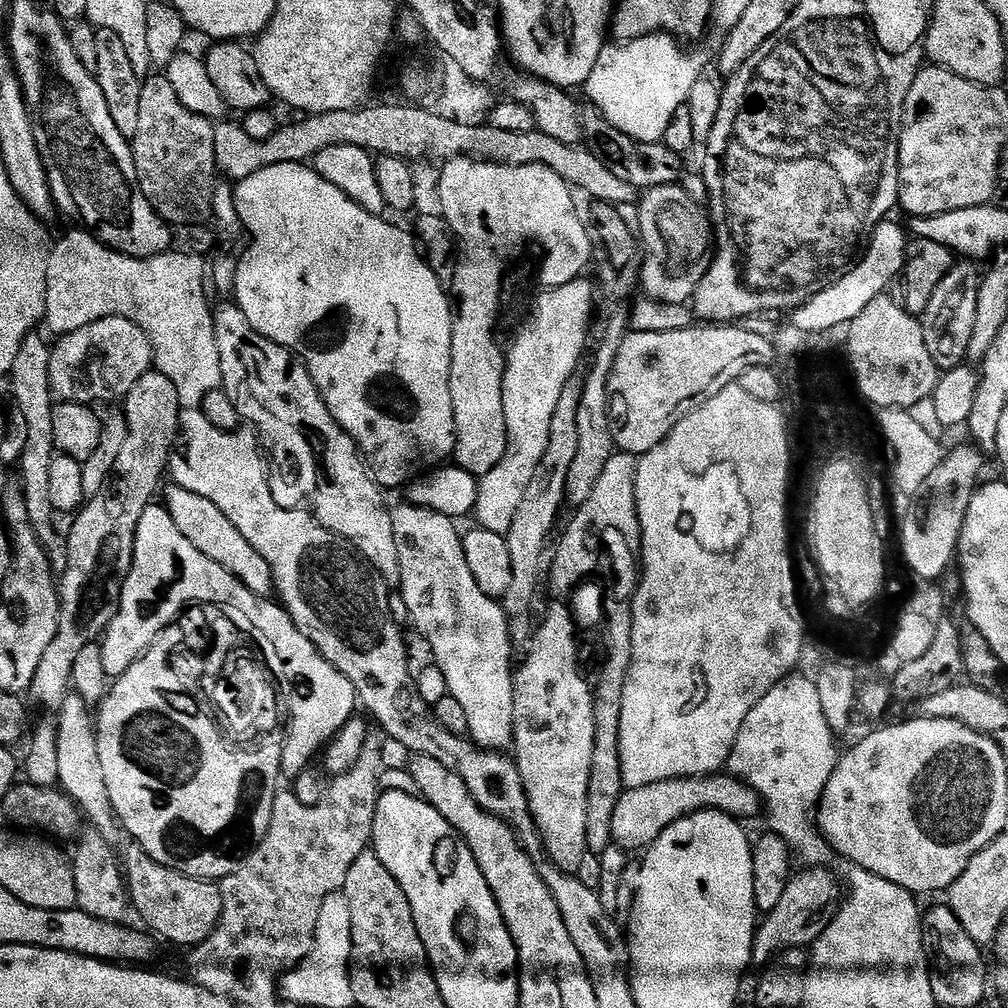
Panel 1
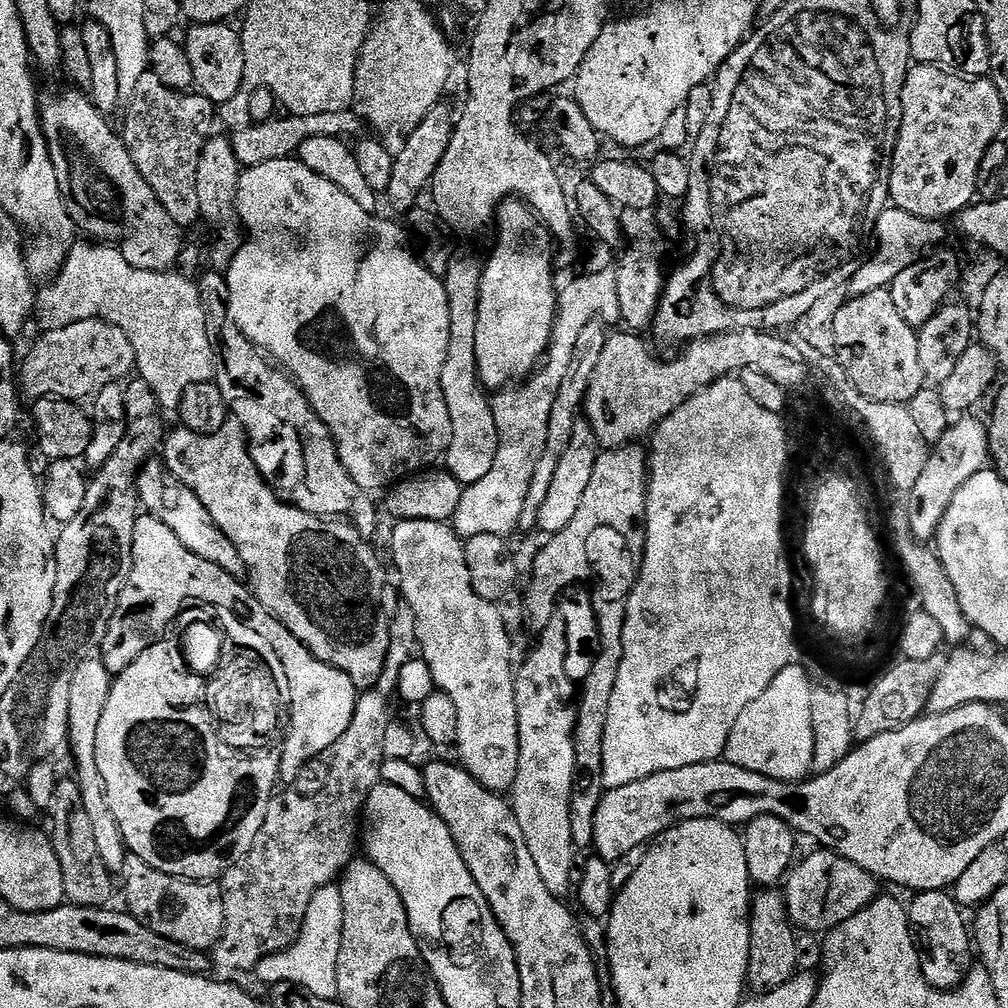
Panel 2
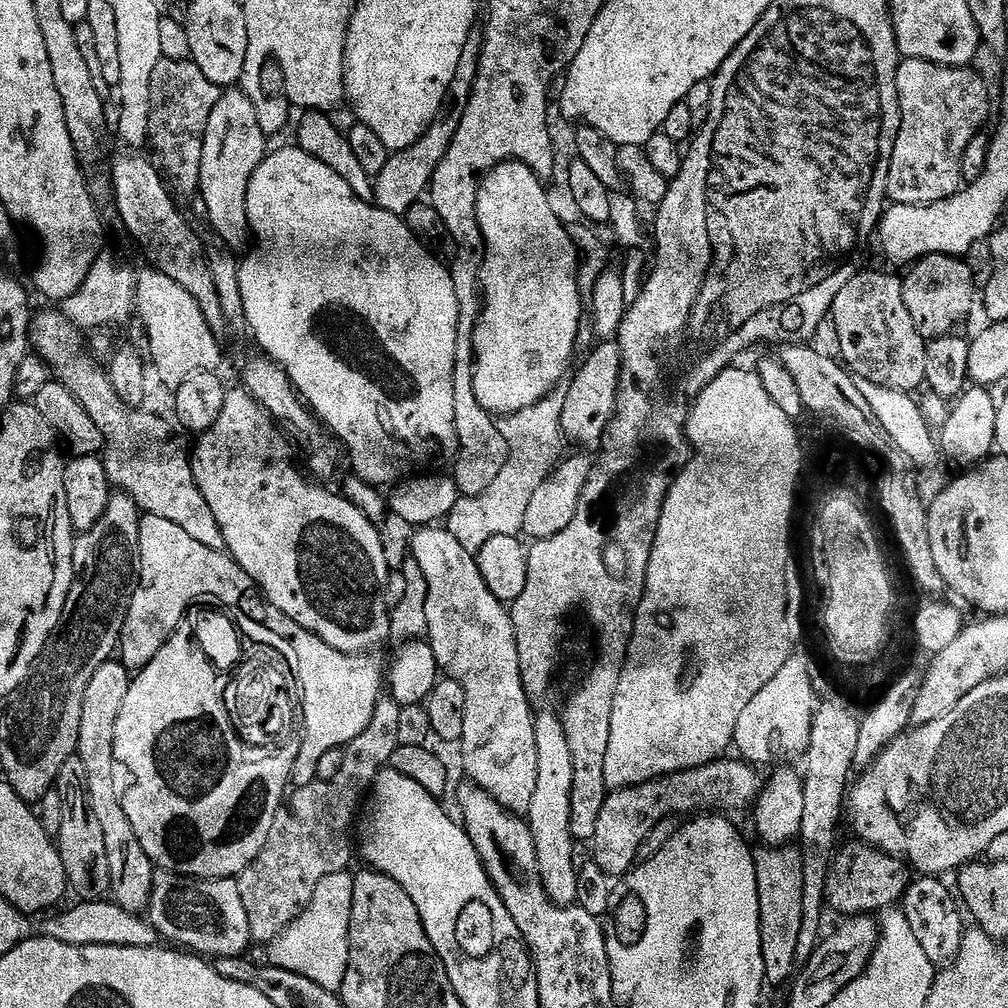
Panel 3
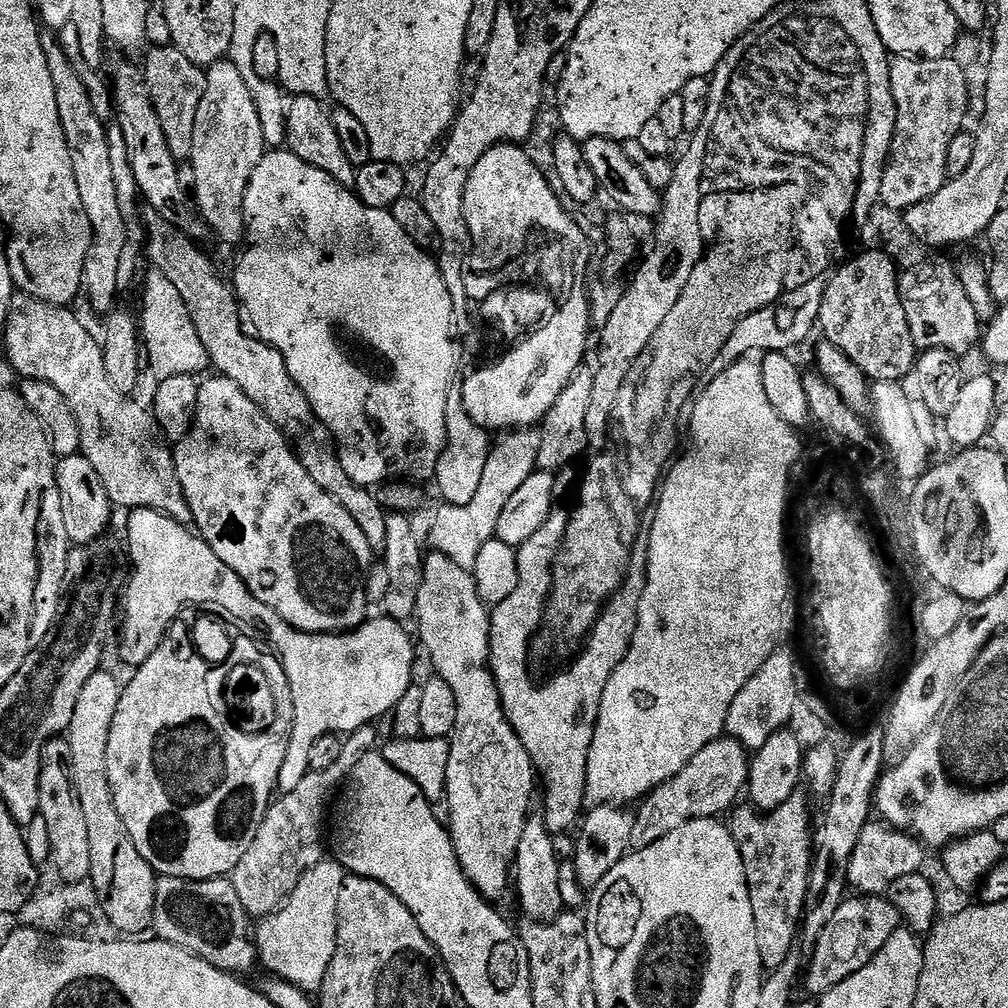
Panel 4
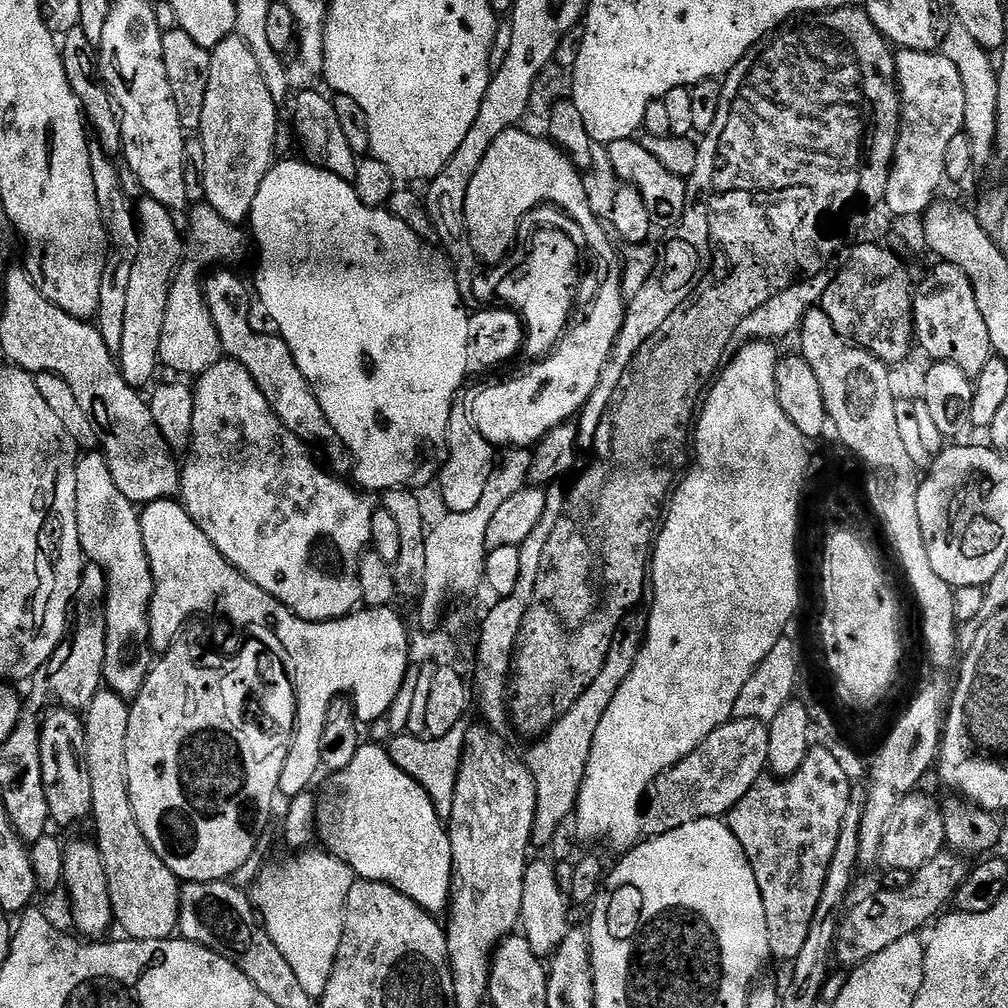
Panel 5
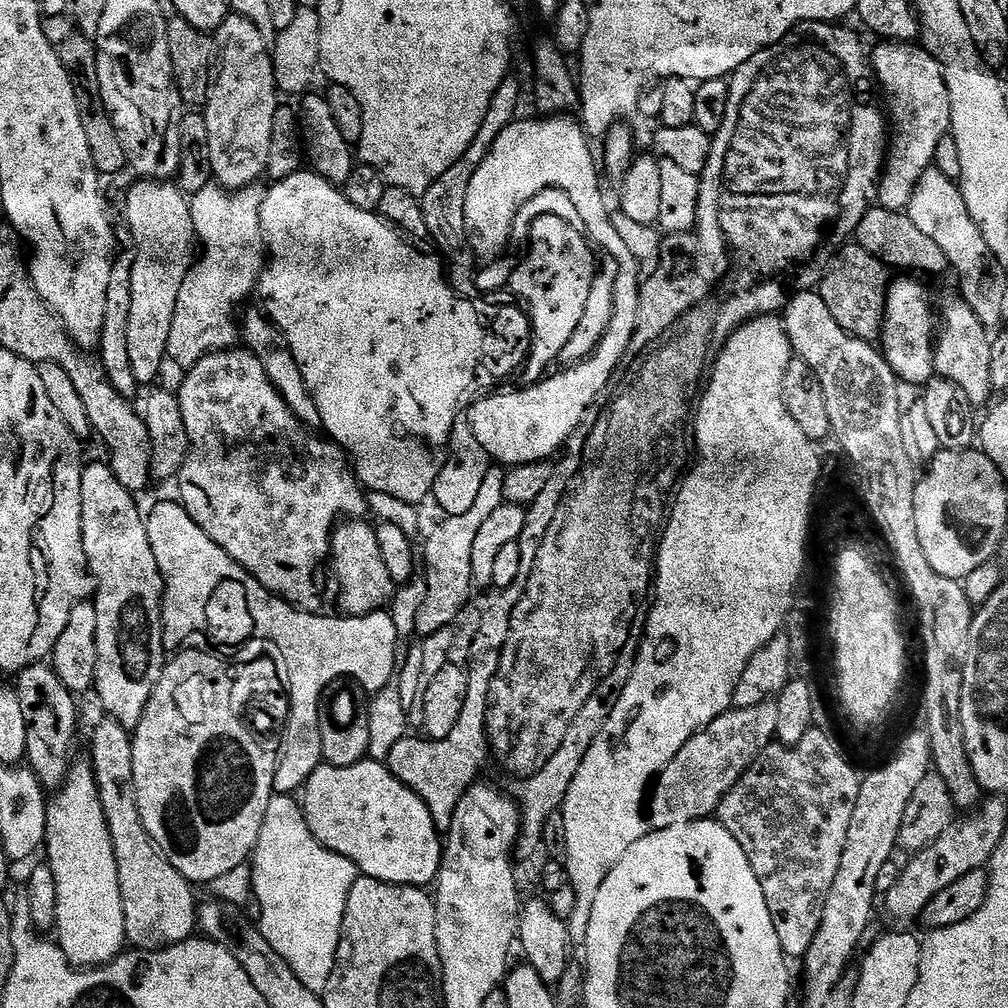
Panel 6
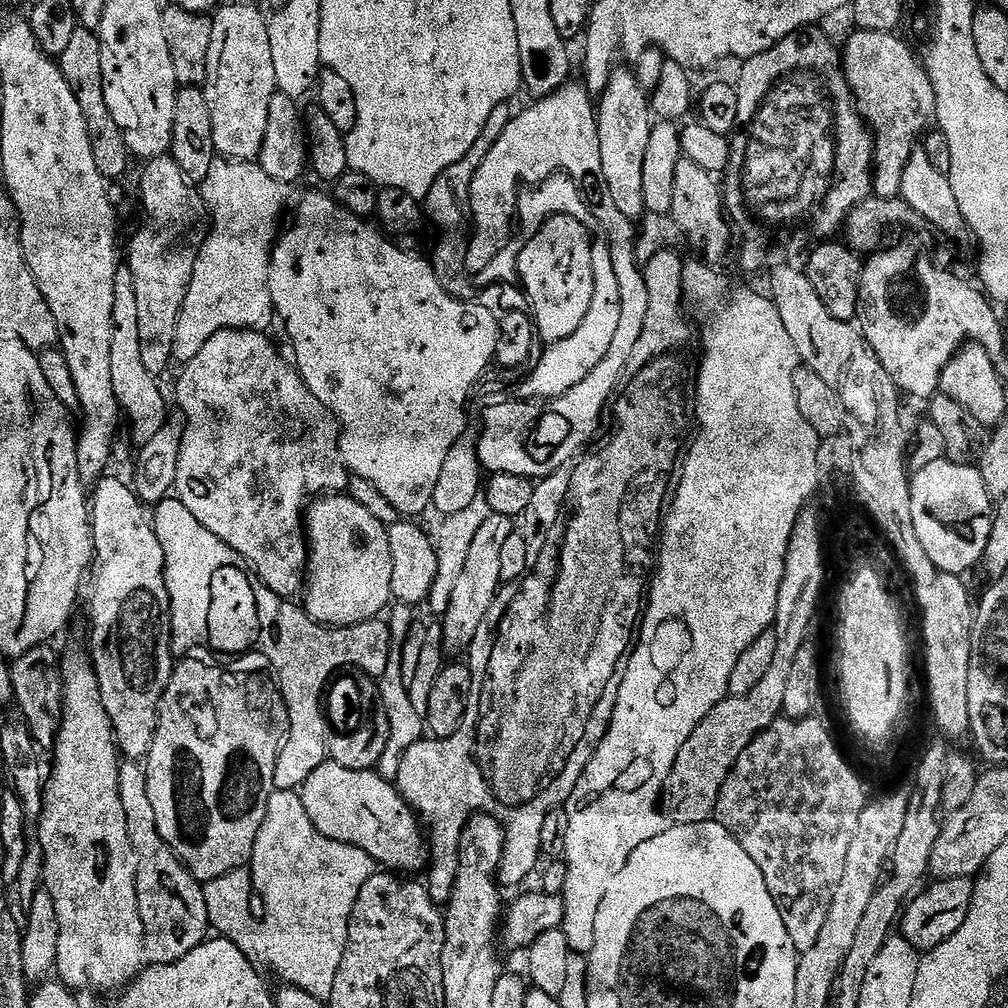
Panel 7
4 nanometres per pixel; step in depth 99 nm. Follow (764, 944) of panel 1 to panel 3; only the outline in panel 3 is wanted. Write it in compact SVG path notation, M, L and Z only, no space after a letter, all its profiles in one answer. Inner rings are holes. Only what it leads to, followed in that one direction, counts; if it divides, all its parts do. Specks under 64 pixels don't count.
M851 842L835 853L828 871L824 898L827 907L841 912L841 917L880 914L899 905L901 896L910 883L910 872L905 861L897 860L863 842Z

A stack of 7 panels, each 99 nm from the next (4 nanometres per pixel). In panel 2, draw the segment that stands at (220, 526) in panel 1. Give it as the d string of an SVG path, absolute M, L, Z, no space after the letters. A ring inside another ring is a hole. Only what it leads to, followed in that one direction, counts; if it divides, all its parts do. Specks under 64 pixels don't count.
M152 458L140 469L140 476L136 480L136 491L140 493L140 503L146 509L147 515L170 526L170 530L174 530L178 542L182 542L186 550L198 554L198 558L206 558L214 562L214 566L226 570L232 576L240 578L245 575L246 569L242 562L242 554L238 554L234 542L230 542L230 538L226 538L226 534L218 530L214 518L210 518L198 494L187 488L169 470L163 459Z

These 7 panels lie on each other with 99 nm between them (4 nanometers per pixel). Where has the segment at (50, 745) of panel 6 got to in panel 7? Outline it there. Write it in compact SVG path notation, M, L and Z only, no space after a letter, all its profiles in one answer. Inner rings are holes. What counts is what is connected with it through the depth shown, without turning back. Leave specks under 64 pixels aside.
M40 645L34 650L17 657L11 663L12 681L14 682L14 702L19 706L23 723L33 738L35 745L41 749L51 749L60 732L64 716L63 684L60 681L59 657L51 645Z

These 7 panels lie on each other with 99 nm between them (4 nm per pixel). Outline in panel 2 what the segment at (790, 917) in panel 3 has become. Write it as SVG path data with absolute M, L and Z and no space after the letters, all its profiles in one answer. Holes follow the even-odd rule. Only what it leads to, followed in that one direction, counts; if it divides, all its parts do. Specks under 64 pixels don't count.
M757 891L752 898L750 923L752 937L750 938L747 987L756 994L778 990L778 986L790 982L797 975L796 935L798 932L788 919L788 903L784 901L783 891Z

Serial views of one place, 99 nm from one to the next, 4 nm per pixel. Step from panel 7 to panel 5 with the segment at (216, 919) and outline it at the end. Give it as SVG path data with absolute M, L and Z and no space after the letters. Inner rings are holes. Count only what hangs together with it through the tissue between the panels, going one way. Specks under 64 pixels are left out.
M304 850L289 864L280 864L277 868L265 867L251 889L250 896L262 917L262 928L271 940L280 957L290 966L301 987L309 990L322 990L332 973L332 967L338 954L338 946L344 933L344 907L350 894L350 886L358 877L350 865L327 851L312 852Z

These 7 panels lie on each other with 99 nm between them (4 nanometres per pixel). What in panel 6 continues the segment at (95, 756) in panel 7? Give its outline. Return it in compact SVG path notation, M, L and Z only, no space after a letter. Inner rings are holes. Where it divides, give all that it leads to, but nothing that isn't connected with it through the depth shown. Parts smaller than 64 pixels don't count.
M73 763L62 787L51 797L48 807L48 825L45 828L43 847L48 850L46 863L52 869L58 890L58 910L55 931L60 932L58 943L73 966L99 966L108 964L125 951L128 934L124 903L120 893L120 874L116 865L116 851L112 845L112 834L108 829L108 818L100 801L100 787L96 770L91 763Z

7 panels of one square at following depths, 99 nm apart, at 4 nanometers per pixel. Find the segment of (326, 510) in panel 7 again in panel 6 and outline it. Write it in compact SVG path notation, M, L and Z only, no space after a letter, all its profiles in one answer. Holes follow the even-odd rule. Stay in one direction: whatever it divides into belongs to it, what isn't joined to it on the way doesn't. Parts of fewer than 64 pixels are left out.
M352 518L341 523L332 534L331 563L336 563L336 576L340 579L341 613L351 616L365 616L370 612L381 611L394 595L394 585L390 570L386 570L386 561L382 559L382 550L378 550L376 528L363 524L360 518Z

